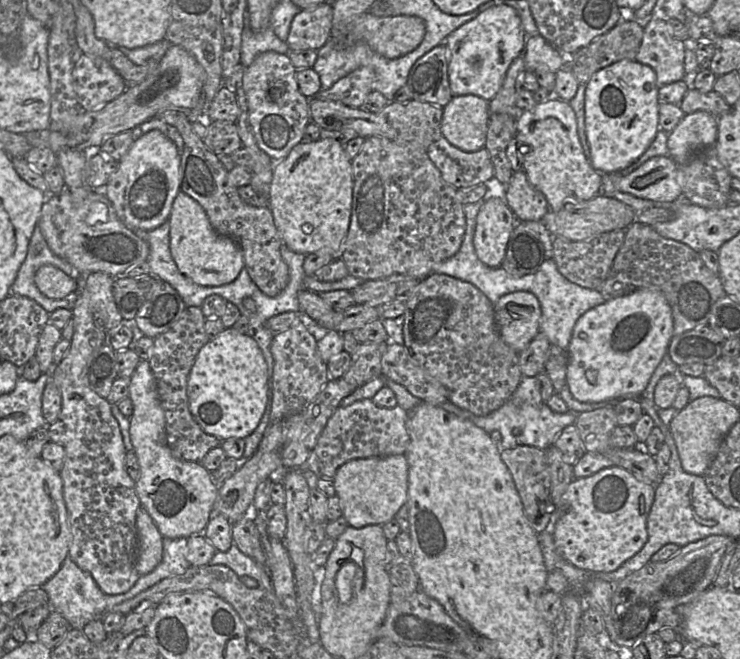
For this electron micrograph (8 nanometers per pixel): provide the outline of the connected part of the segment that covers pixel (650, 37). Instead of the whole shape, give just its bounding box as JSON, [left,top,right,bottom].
[636,16,691,89]

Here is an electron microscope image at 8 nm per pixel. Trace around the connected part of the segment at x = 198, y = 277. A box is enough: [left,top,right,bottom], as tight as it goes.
[170,191,244,286]

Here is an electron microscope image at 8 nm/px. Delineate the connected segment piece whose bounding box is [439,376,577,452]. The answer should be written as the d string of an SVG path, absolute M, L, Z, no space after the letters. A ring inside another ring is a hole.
M522 376L517 389L510 399L508 399L499 409L486 416L474 415L467 410L459 408L450 401L439 404L439 407L455 414L461 419L471 421L489 435L492 431L499 431L502 436L501 444L498 446L500 452L522 445L534 446L545 450L554 444L556 438L565 427L575 424L577 418L577 414L570 410L566 413L552 411L549 406L542 401L541 393L538 390L537 378L528 376ZM514 427L521 428L522 433L518 436L514 436L512 434L512 429Z

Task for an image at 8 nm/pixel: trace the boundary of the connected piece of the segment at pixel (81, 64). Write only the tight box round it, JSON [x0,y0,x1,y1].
[73,54,128,112]

